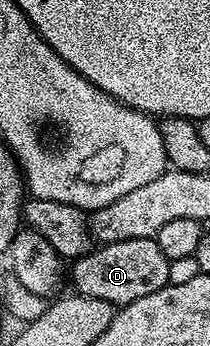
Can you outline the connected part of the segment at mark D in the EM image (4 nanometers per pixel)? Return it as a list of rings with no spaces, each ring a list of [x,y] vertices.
[[[156,238],[97,245],[87,254],[72,260],[72,290],[78,295],[99,297],[99,301],[107,301],[114,308],[120,309],[131,301],[139,301],[139,297],[147,297],[147,293],[155,293],[167,286],[171,281],[169,267],[171,261],[165,256],[163,249],[159,249]]]

